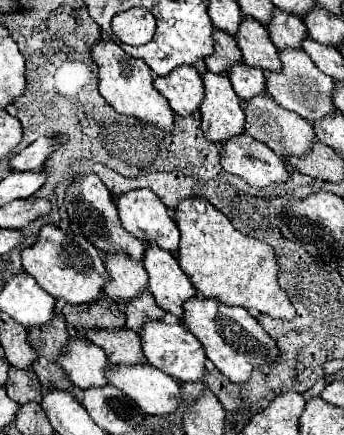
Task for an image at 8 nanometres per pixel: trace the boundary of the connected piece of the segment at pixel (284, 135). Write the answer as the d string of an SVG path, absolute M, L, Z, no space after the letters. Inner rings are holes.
M267 93L261 95L261 97L255 97L253 101L247 101L247 103L241 103L243 105L243 111L245 111L245 131L247 135L255 137L257 141L265 143L267 147L271 147L279 157L283 157L289 165L289 171L295 173L297 169L289 163L289 157L307 157L315 145L315 131L313 131L313 125L303 119L301 115L297 113L291 113L287 109L283 109L281 105L277 105Z

